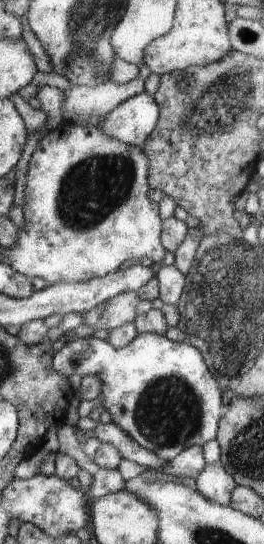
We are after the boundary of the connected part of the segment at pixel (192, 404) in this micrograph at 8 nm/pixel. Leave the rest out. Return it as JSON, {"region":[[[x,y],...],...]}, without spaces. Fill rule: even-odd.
{"region":[[[138,334],[124,348],[115,348],[107,340],[94,337],[69,341],[54,354],[54,368],[63,377],[78,375],[97,376],[104,384],[98,394],[103,398],[101,410],[111,414],[111,420],[125,434],[133,437],[139,445],[159,456],[161,460],[172,460],[191,446],[203,447],[218,438],[221,426],[221,388],[205,358],[194,345],[173,342],[159,334]]]}

